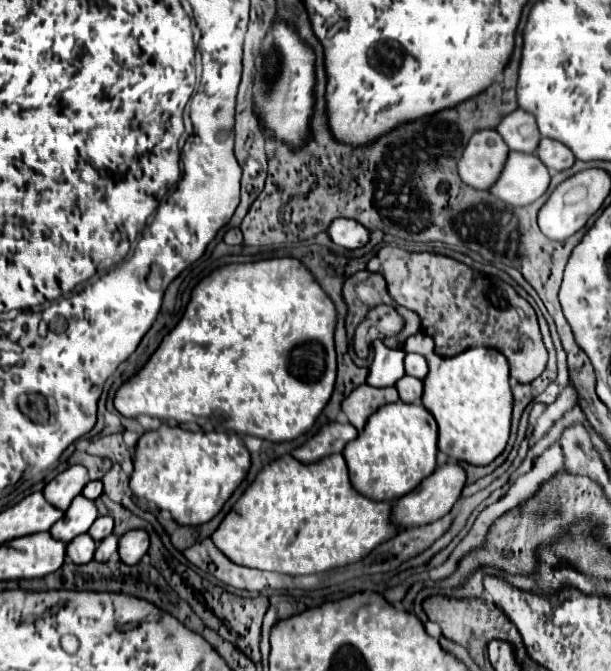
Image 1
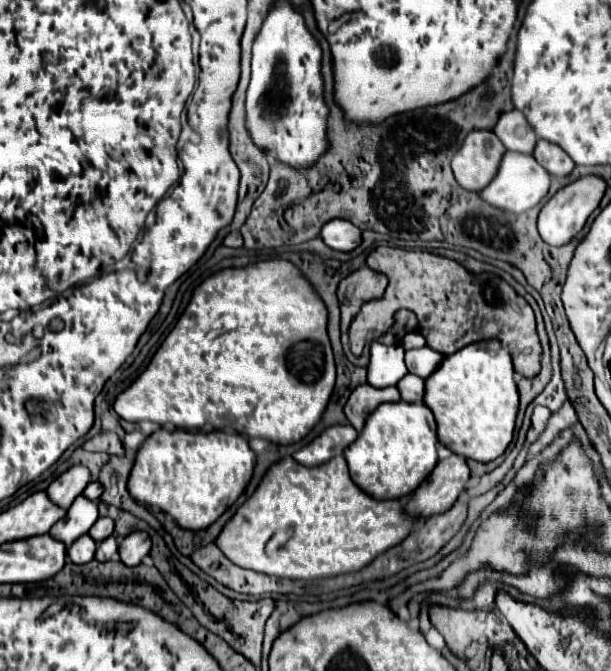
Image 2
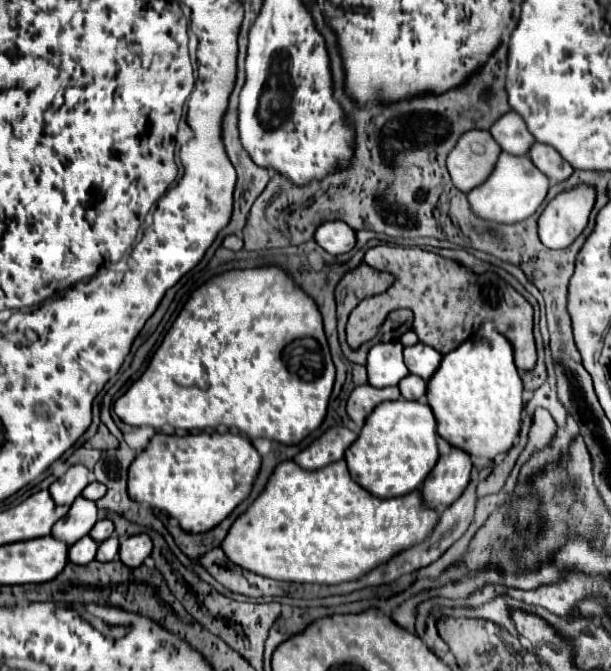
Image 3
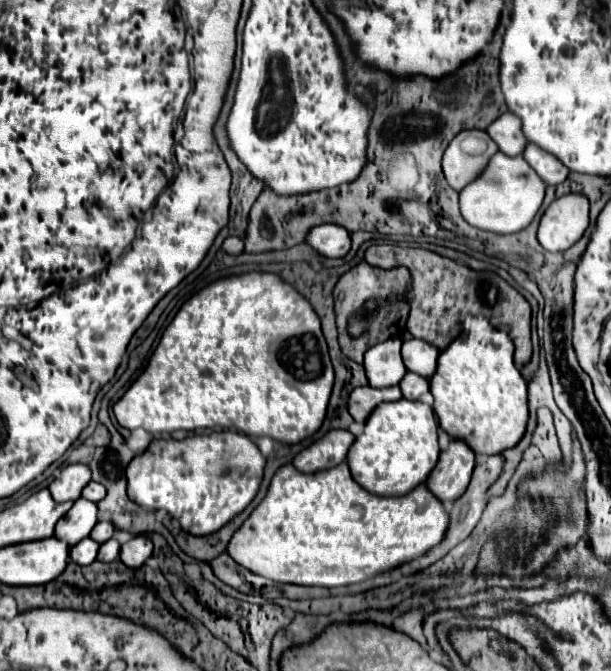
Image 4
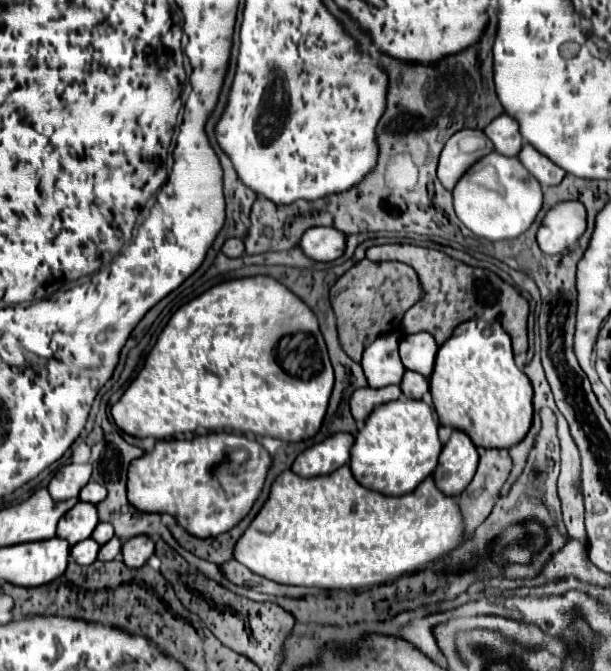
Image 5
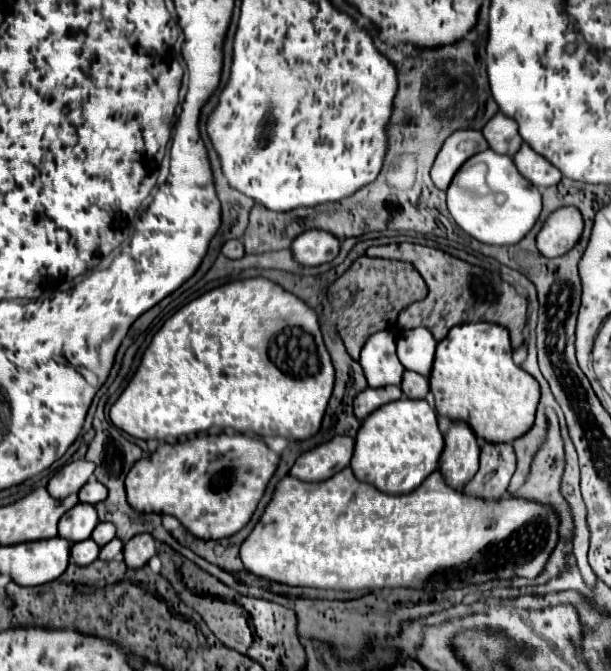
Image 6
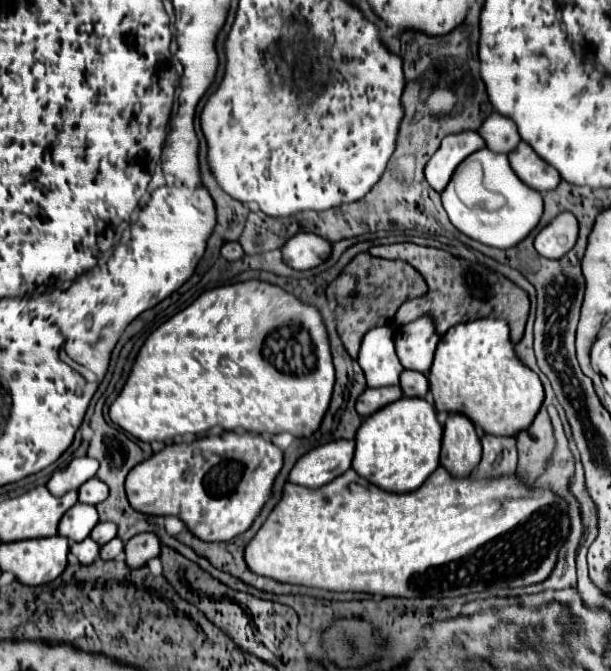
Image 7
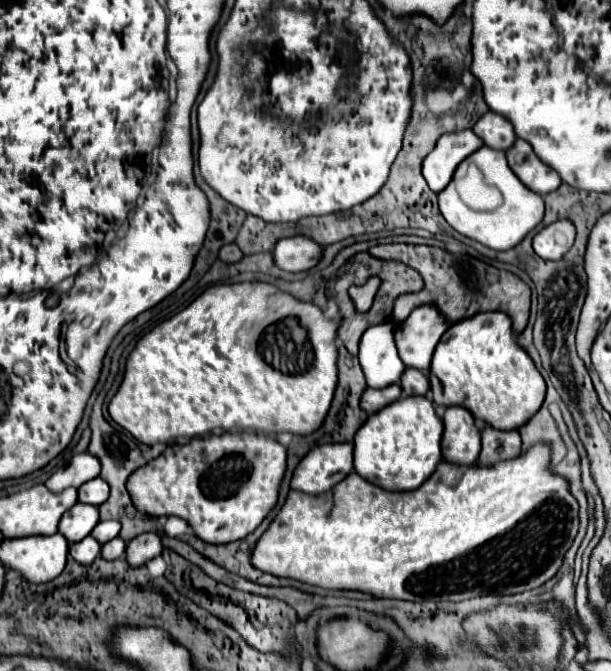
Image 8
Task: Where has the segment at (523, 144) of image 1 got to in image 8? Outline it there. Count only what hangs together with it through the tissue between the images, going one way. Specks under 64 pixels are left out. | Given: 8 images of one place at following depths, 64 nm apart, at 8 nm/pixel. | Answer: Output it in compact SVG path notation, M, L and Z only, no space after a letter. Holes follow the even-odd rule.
M486 112L472 128L472 132L484 140L486 146L492 146L494 150L508 150L514 140L516 140L516 134L512 130L512 124L496 114L496 112Z

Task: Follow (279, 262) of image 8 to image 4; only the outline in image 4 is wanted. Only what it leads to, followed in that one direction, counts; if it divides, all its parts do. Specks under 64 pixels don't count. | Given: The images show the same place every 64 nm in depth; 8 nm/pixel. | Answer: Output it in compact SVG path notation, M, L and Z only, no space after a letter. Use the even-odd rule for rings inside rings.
M316 226L308 232L306 244L320 256L342 258L350 250L350 234L342 226Z

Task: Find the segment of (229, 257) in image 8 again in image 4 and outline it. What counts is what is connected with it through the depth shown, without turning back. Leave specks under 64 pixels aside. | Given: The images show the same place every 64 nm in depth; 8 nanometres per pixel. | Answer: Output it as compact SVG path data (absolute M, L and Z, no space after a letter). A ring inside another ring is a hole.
M230 236L230 238L226 238L226 240L224 240L222 250L224 250L224 252L228 252L228 254L232 254L232 256L242 254L242 252L244 252L244 242L242 242L240 238L236 238L236 236Z

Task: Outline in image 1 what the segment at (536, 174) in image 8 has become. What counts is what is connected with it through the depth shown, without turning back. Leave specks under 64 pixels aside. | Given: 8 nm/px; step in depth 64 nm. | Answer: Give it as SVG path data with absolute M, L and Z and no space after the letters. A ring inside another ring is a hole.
M542 138L536 150L536 156L542 160L542 164L554 172L562 172L572 168L574 164L574 154L560 142L550 140L550 138Z

